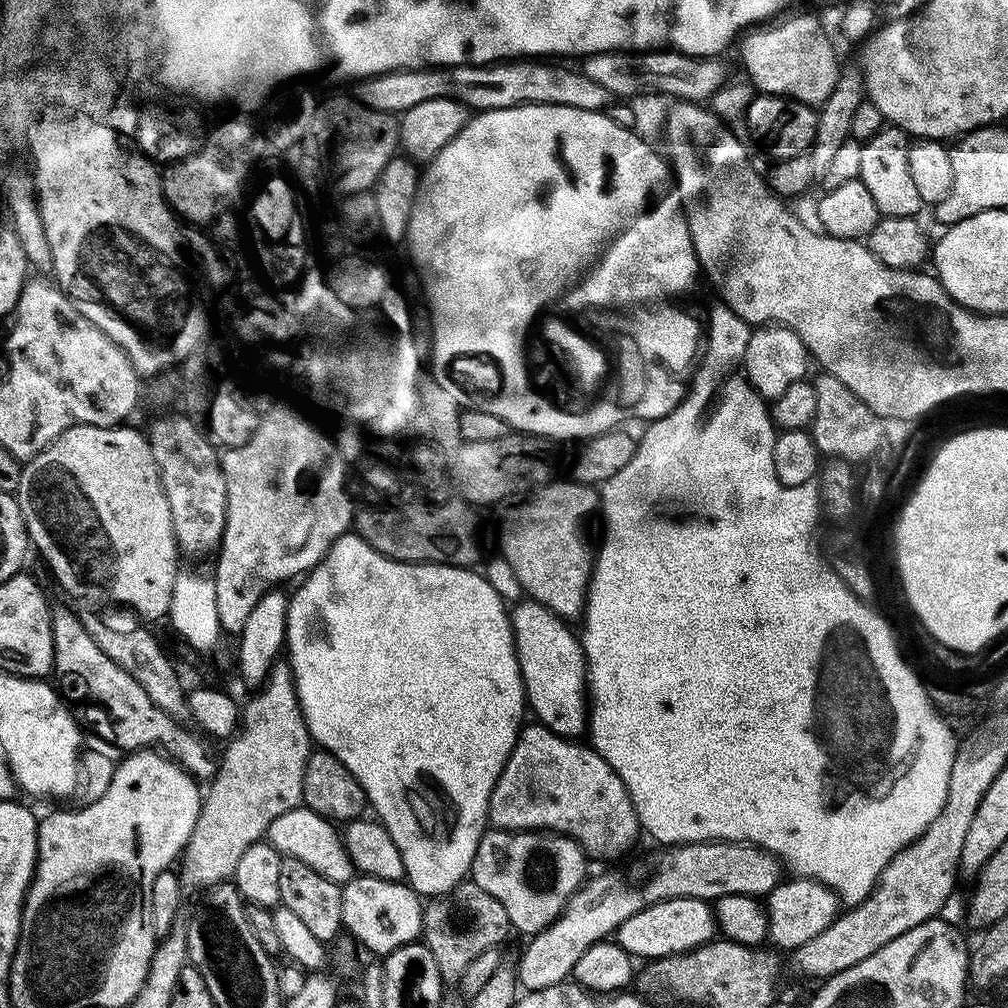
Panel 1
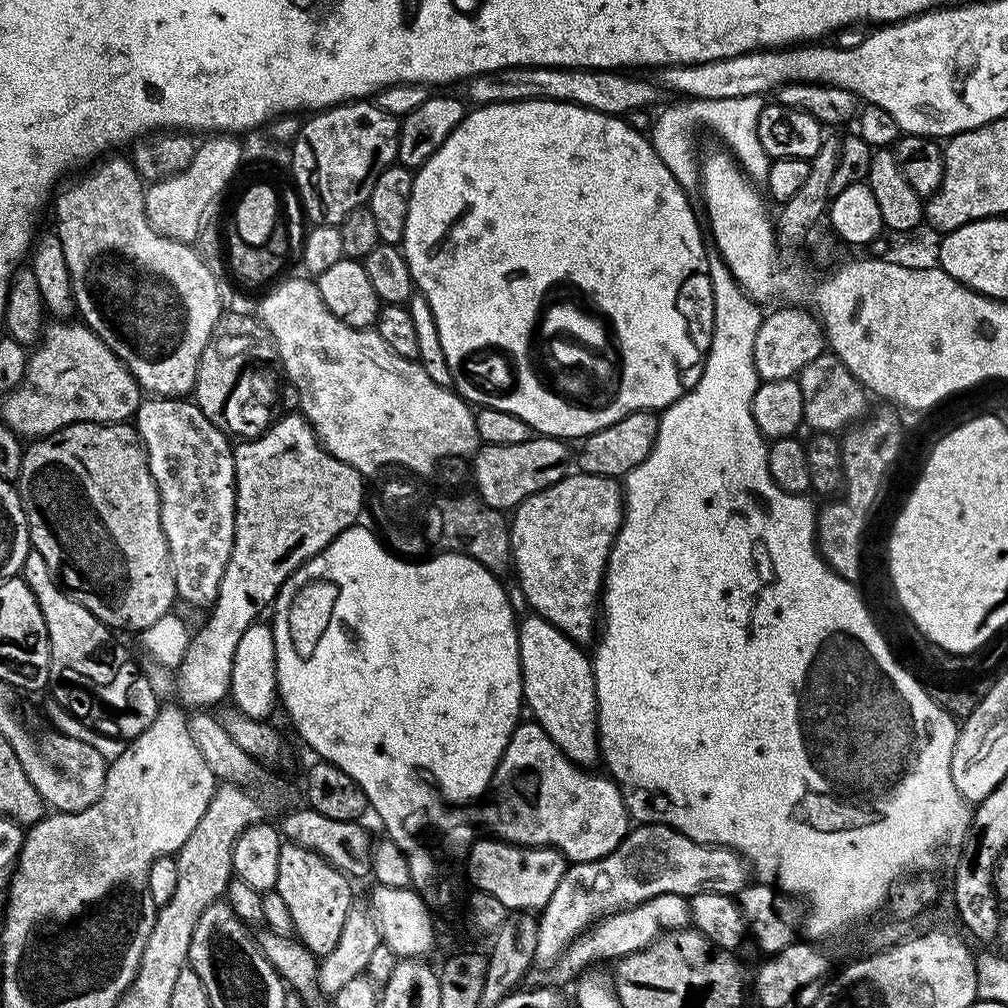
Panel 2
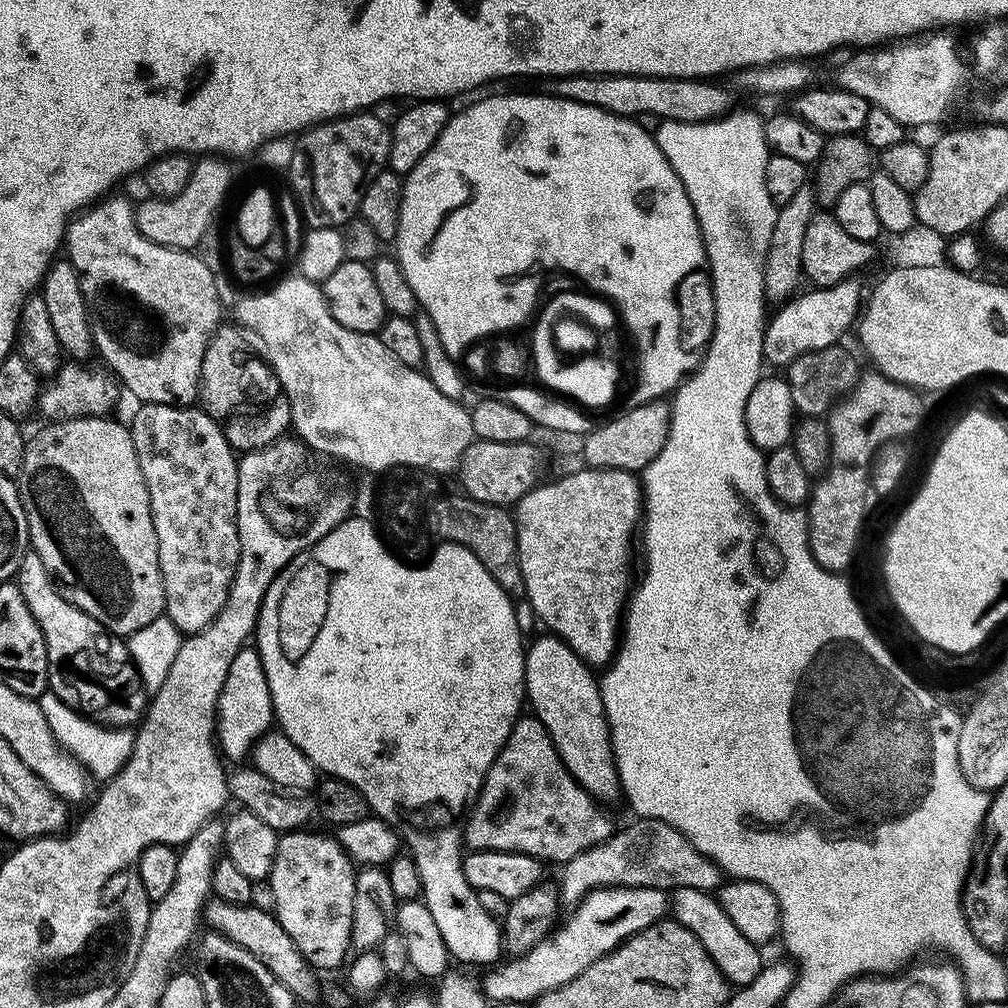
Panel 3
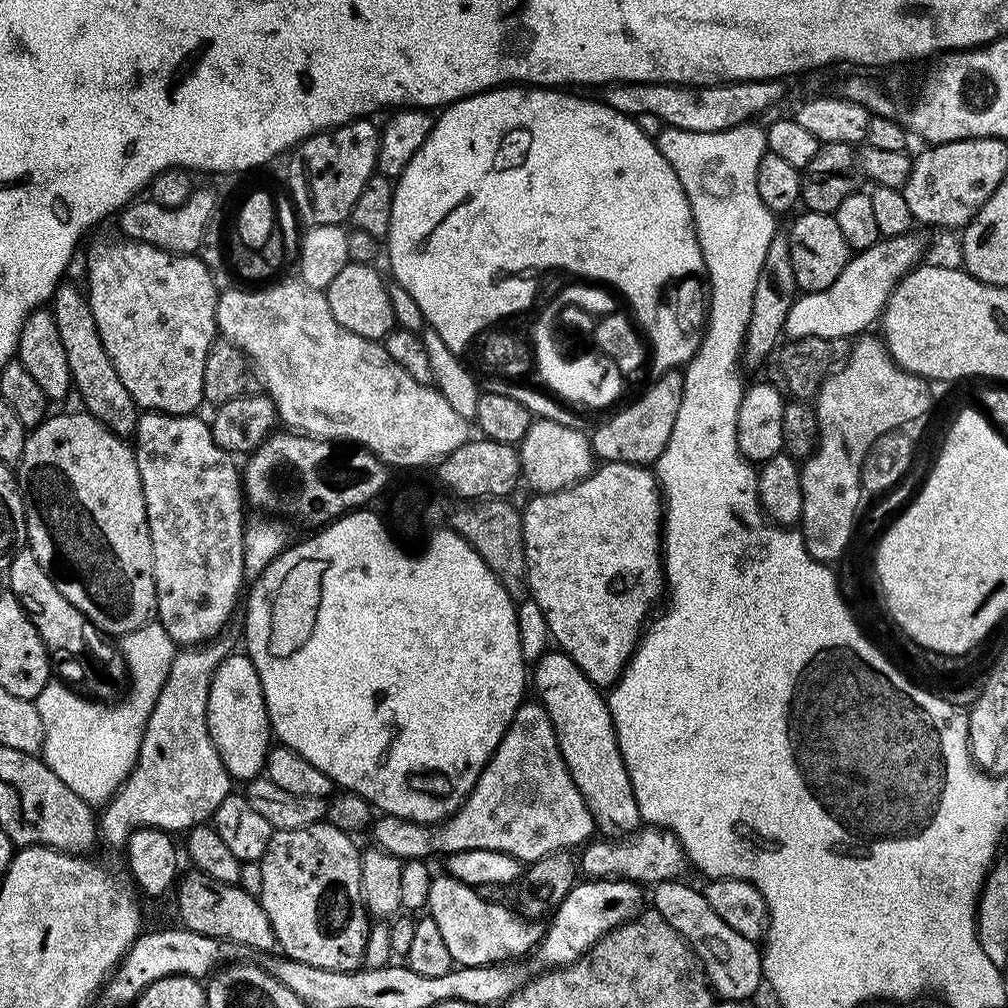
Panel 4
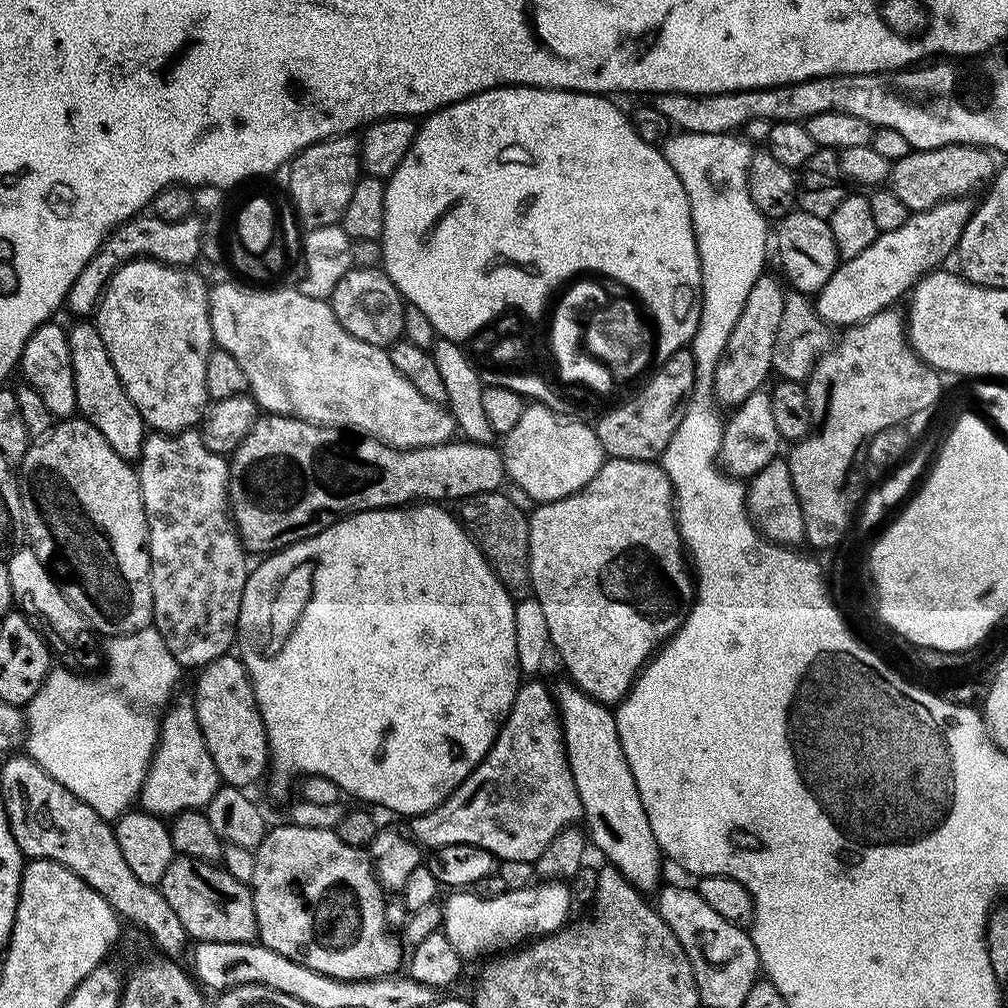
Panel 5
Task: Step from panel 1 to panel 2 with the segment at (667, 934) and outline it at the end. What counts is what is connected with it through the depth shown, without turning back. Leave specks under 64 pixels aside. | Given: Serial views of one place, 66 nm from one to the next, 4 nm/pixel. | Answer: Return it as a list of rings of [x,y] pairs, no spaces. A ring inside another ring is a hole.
[[[658,894],[658,898],[650,898],[646,902],[636,904],[632,908],[623,908],[620,912],[614,912],[610,916],[601,916],[595,924],[586,932],[580,933],[575,940],[569,944],[563,956],[547,969],[547,983],[552,986],[564,986],[569,982],[575,981],[585,970],[591,969],[592,964],[599,960],[615,961],[621,956],[629,956],[635,952],[641,952],[646,946],[650,946],[660,936],[666,932],[676,932],[679,928],[687,928],[690,924],[689,901],[678,894]]]

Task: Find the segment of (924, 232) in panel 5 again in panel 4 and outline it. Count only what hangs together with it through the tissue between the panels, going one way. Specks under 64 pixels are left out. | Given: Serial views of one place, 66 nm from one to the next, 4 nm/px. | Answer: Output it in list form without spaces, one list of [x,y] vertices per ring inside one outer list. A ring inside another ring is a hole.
[[[916,235],[886,236],[877,240],[874,246],[859,249],[848,261],[846,270],[842,270],[842,274],[838,274],[838,278],[834,278],[834,286],[826,286],[826,290],[797,295],[796,300],[790,306],[790,314],[786,314],[783,335],[792,340],[801,340],[811,336],[823,340],[848,340],[867,333],[871,329],[868,327],[875,320],[877,323],[881,319],[884,308],[888,305],[892,292],[896,289],[897,282],[921,263],[926,244]]]

